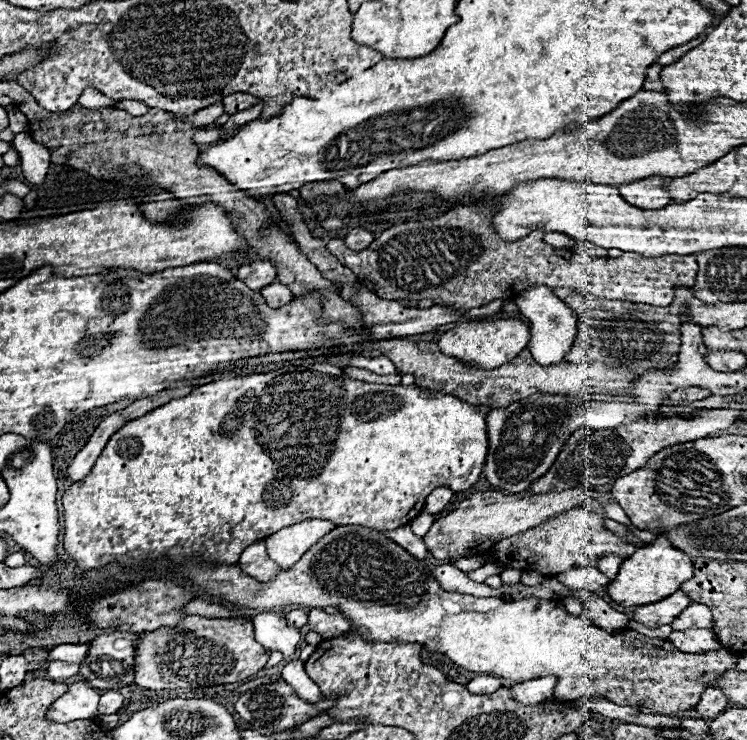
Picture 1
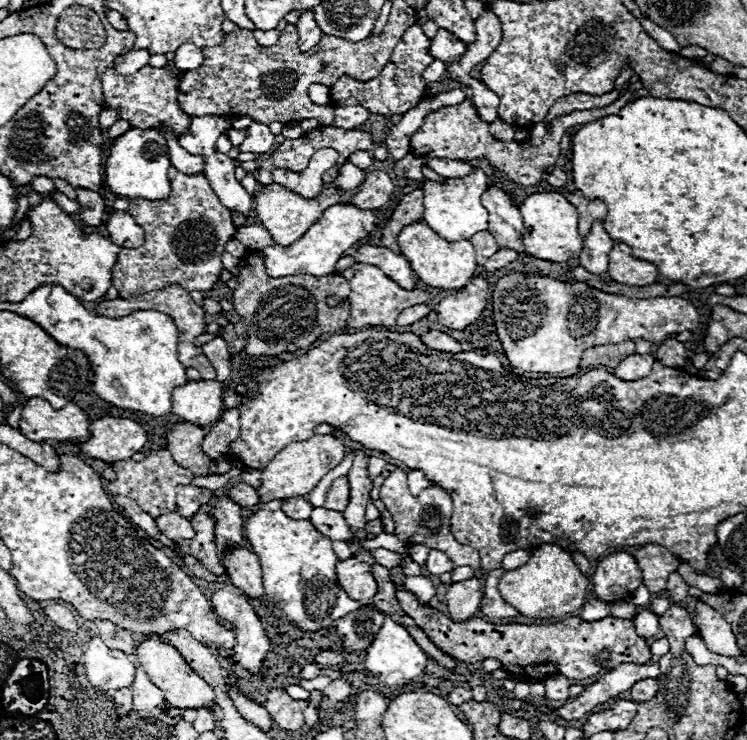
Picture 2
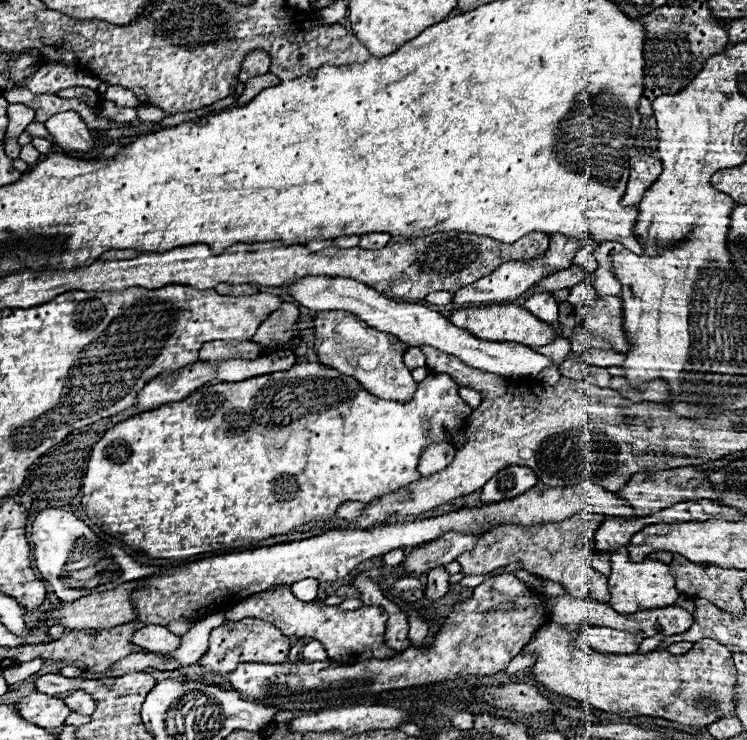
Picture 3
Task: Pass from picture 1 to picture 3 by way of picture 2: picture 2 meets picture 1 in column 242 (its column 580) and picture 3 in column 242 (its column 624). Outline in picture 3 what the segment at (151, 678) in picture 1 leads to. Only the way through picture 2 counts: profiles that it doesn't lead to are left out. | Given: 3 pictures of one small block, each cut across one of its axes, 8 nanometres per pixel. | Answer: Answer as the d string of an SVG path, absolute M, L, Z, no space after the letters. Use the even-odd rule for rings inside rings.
M238 620L238 622L224 622L222 626L210 632L210 648L206 656L200 660L200 666L208 668L210 672L228 674L242 662L262 662L262 664L282 664L288 660L288 652L292 642L288 636L282 636L278 628L266 624L262 620Z

